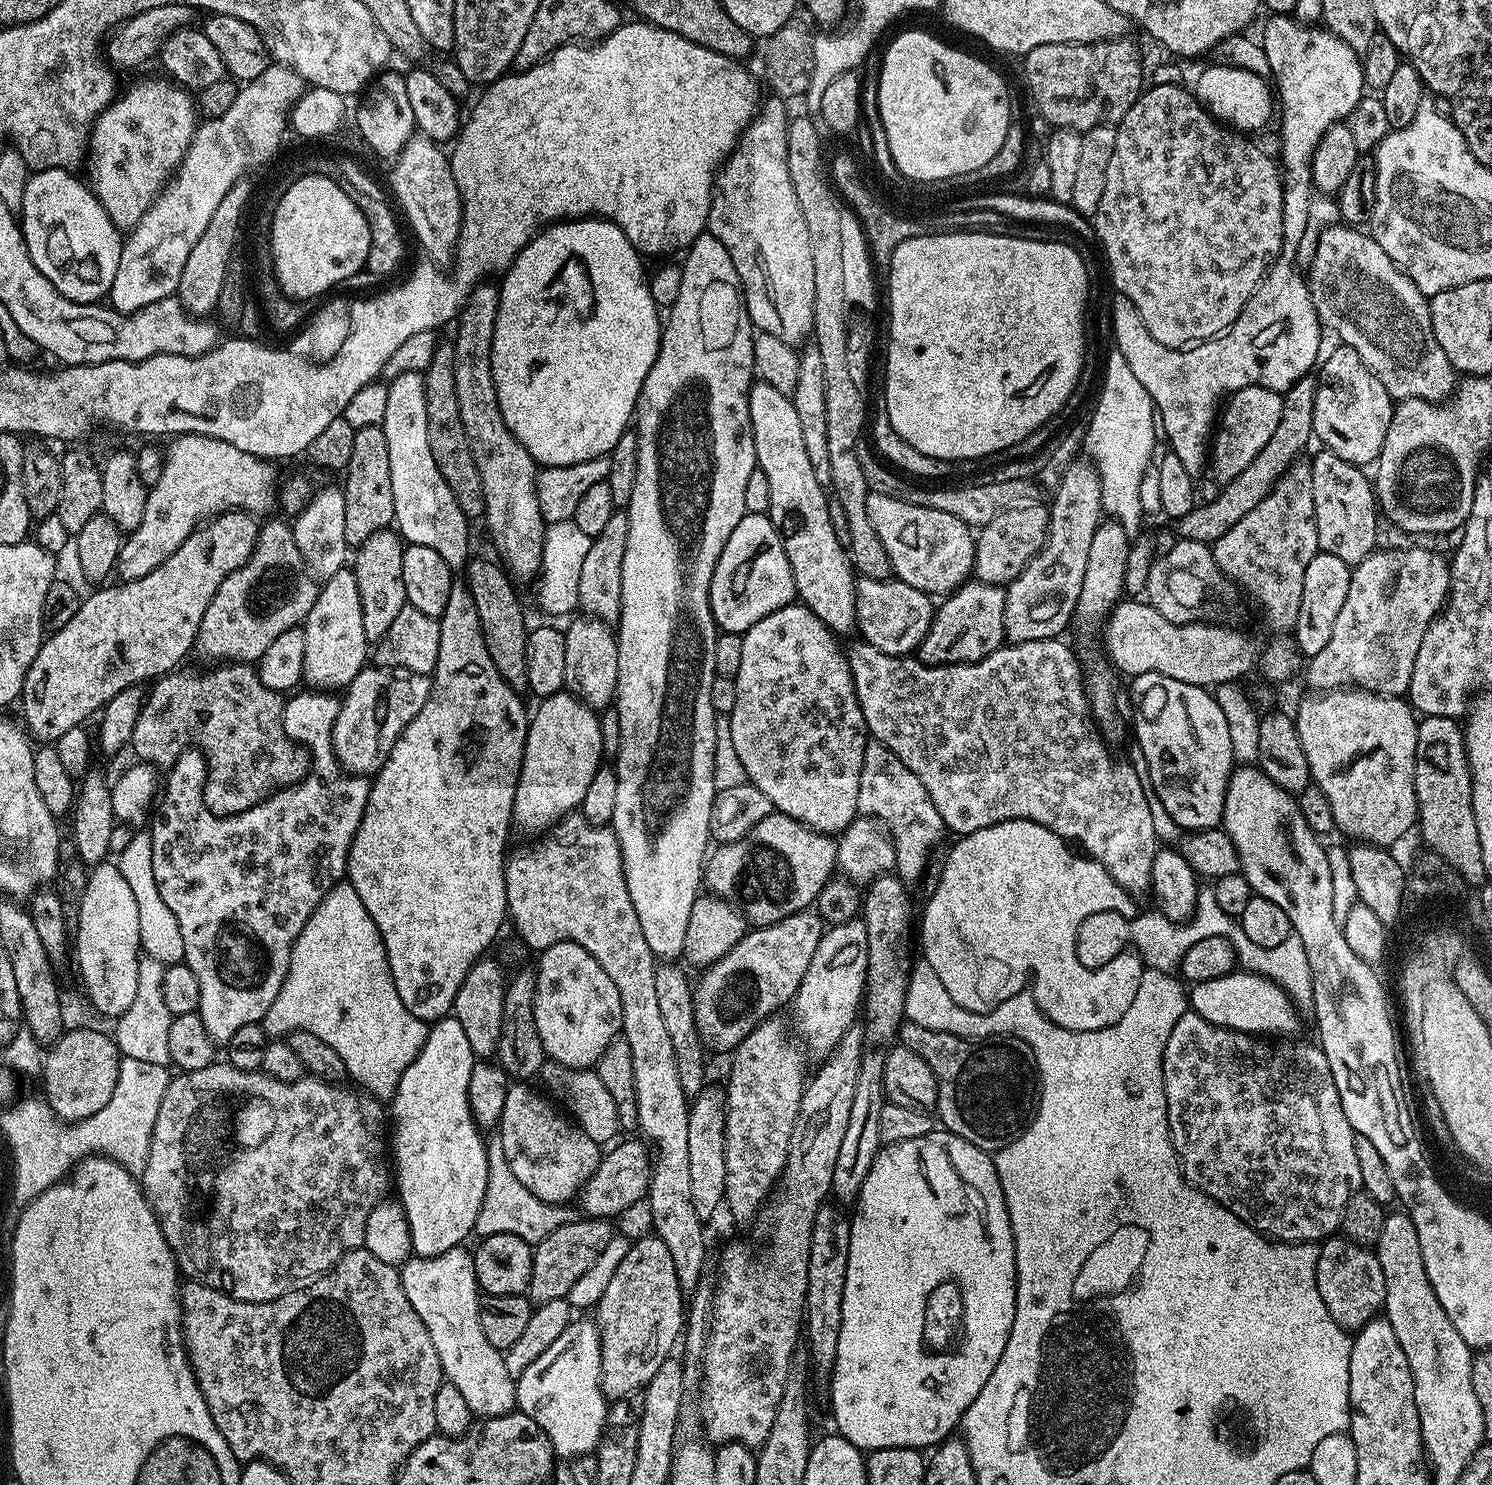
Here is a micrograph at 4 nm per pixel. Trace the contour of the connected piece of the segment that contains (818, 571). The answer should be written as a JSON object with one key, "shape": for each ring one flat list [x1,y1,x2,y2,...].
{"shape":[[763,382,753,383,751,391,748,392,748,423,750,425,750,444,756,447,755,463,764,471,770,481,770,506,766,513,772,523,775,524,780,536,784,539,784,549,786,550,786,558,790,558,790,566,794,574,794,582,796,583,796,594,799,603,807,606,816,617,832,629,833,633,848,632,857,627,856,623,856,582,857,573,854,571,852,561,848,558,848,550,846,544,839,540,838,534,835,533,834,522,831,521,830,510,828,509,829,493,826,491,825,485,818,482,818,478,814,474,814,469,810,467,810,458,806,455,806,441,802,439,802,421,798,418,798,410,796,409,792,396,782,394,778,390,774,390,774,386]]}

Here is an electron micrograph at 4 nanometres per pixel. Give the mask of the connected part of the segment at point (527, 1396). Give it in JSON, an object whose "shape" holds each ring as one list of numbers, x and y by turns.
{"shape":[[573,1319,546,1354,530,1362,515,1381,517,1409,542,1426,557,1457,595,1453,609,1405,600,1389,600,1333,591,1319]]}

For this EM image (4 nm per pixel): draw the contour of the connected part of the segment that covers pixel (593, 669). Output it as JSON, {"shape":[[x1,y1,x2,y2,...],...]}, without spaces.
{"shape":[[583,618,576,620,564,632,566,642,567,691,593,712,600,714,613,707,618,682,618,645,613,631,598,620]]}

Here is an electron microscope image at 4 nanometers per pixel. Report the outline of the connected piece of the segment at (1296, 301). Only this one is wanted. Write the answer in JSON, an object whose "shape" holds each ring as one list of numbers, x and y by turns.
{"shape":[[1280,272,1275,274,1274,280,1278,284,1262,282,1257,286,1246,302,1242,314,1238,314,1237,320,1226,332,1215,339,1193,343,1185,348,1167,348,1161,342,1156,342,1150,336,1150,331,1146,330,1146,326,1140,321,1134,302,1130,302,1130,298,1125,296,1113,295,1112,336,1116,339,1115,351,1120,352,1122,358,1126,358,1126,366,1134,370,1134,378,1138,378,1142,386,1146,386,1155,411,1158,413,1158,424,1162,429,1163,439,1164,436,1168,439,1167,447,1174,454,1178,454,1182,466,1186,466,1186,474,1190,474,1193,478,1199,477,1209,463,1210,437,1213,435,1214,425,1218,420,1218,409,1226,394,1234,393,1251,384,1268,387,1274,392,1283,394,1294,387,1302,377,1309,375,1321,359,1322,325,1307,283,1280,284,1284,280]]}

